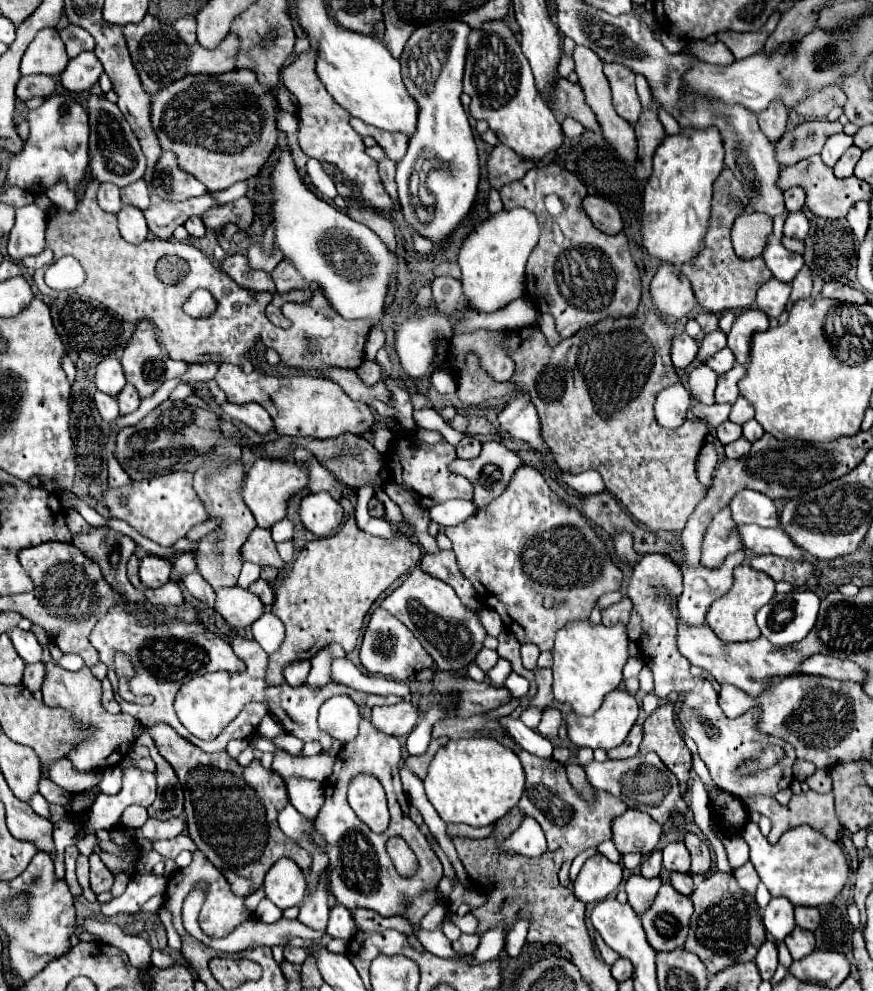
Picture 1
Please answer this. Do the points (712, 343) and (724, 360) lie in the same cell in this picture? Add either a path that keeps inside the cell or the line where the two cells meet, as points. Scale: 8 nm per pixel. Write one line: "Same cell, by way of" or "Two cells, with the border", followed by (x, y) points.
Two cells, with the border (706, 364), (710, 357), (713, 357), (716, 353), (718, 353), (718, 351), (721, 351), (722, 349), (724, 349), (724, 347), (727, 346)

